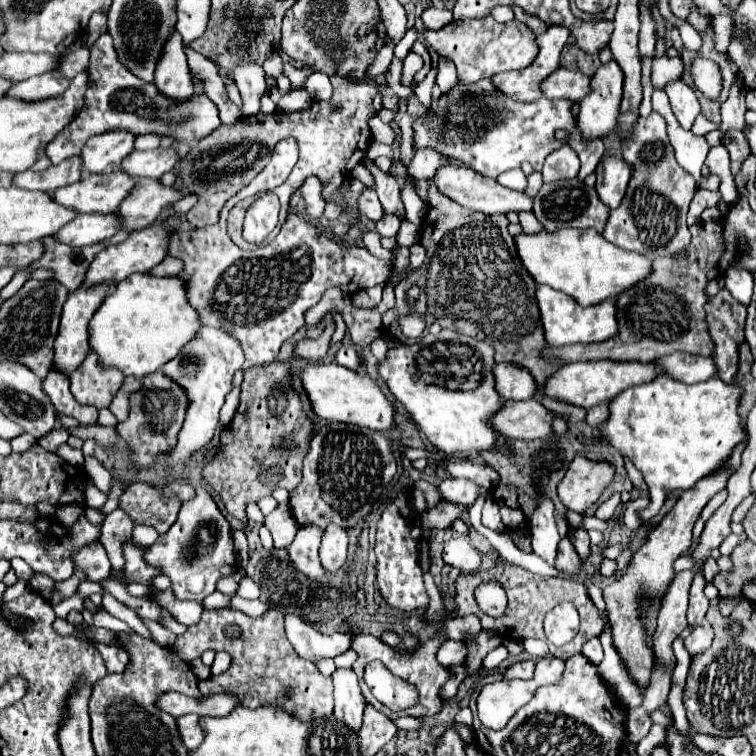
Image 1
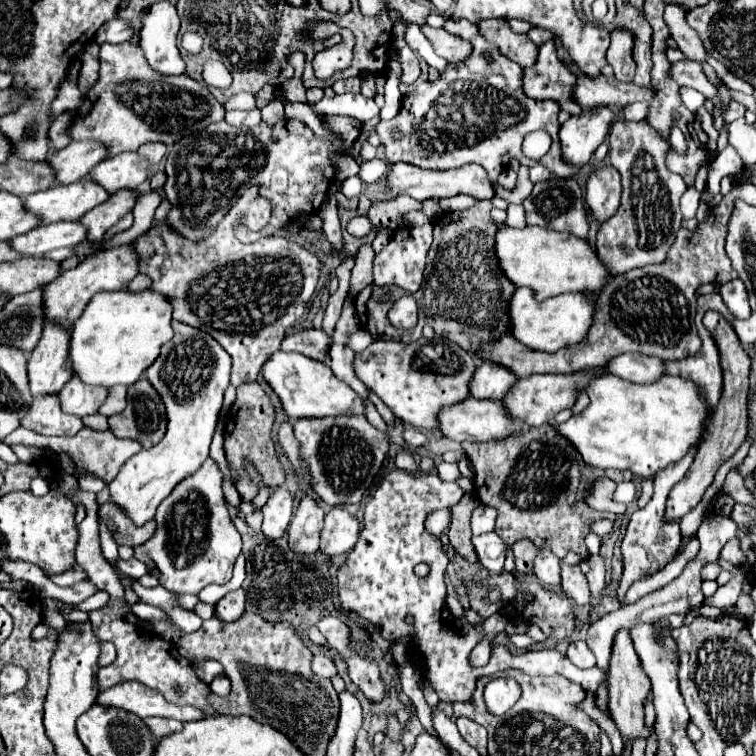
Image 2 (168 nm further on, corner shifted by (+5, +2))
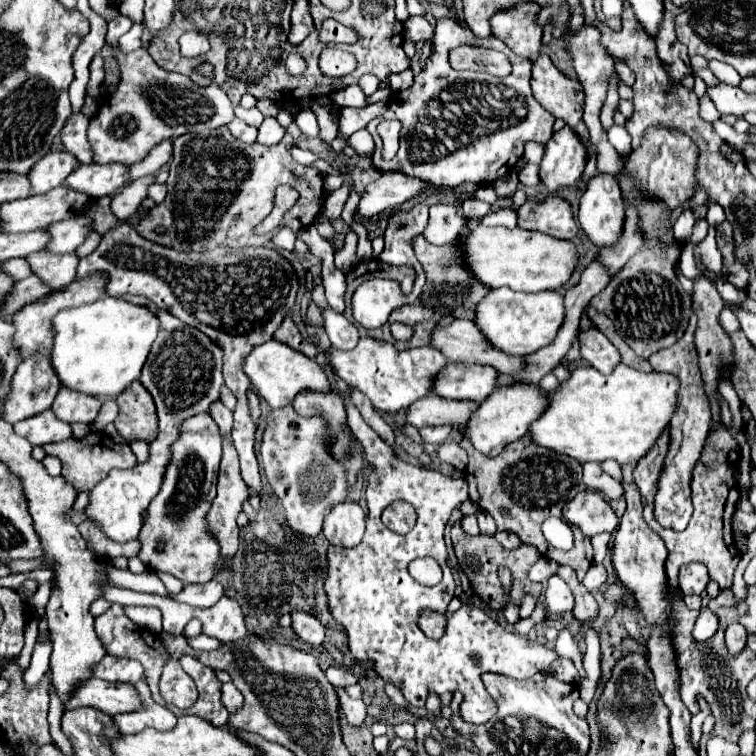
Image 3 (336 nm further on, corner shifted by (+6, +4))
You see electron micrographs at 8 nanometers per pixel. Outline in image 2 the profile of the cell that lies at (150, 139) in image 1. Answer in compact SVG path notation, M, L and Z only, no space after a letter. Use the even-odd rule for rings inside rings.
M147 143L139 149L139 155L145 157L151 165L157 165L165 153L167 153L167 147L163 143Z

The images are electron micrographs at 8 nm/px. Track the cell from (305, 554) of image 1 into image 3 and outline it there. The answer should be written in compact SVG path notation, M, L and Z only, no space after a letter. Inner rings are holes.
M288 405L270 411L266 417L266 429L262 437L262 463L272 493L282 501L288 525L292 531L304 537L316 537L322 531L324 517L332 507L346 499L348 485L344 483L344 471L336 459L328 455L328 429L320 417L304 419Z

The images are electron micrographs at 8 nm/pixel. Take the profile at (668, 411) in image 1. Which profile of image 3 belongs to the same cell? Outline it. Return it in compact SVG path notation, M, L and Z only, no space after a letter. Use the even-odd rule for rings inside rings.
M622 363L616 367L616 371L612 371L612 375L602 375L594 367L578 367L572 371L566 383L560 383L560 387L550 393L550 407L536 423L532 423L530 433L536 445L574 457L580 463L602 463L606 459L614 459L620 465L636 465L654 447L658 437L668 429L672 415L678 407L678 387L680 381L672 373L644 373Z

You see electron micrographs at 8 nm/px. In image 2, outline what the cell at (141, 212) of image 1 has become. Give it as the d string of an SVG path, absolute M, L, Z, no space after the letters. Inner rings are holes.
M121 189L119 193L113 193L109 197L109 201L103 201L101 205L97 205L97 209L91 209L89 213L85 213L85 217L81 217L81 225L85 225L87 229L87 241L101 241L103 235L107 233L109 227L113 227L125 213L129 213L135 207L137 201L137 193L129 191L129 189Z

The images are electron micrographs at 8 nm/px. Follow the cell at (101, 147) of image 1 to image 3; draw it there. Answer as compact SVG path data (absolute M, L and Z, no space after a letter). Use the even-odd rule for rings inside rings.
M66 149L60 151L50 151L32 171L28 173L30 183L32 183L32 193L44 193L50 191L62 183L66 183L68 175L78 167L76 155L72 155Z

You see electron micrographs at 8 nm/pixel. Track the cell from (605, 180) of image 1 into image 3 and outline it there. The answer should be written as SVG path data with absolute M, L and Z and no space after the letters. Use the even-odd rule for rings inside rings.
M596 173L588 185L584 195L580 197L580 207L578 207L578 223L588 235L588 239L598 245L598 247L608 247L620 239L622 227L624 227L624 205L620 197L620 187L616 183L614 175L606 173Z

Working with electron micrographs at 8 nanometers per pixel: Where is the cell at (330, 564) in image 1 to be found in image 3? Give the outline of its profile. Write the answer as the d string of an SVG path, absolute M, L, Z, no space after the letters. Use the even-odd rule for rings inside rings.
M354 501L338 503L324 521L322 533L334 547L356 547L364 535L366 515Z

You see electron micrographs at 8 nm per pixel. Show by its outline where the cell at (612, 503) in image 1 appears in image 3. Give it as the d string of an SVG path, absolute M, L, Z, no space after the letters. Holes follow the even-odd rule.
M584 463L584 485L590 491L604 493L608 499L618 499L624 495L624 487L600 469L598 463Z

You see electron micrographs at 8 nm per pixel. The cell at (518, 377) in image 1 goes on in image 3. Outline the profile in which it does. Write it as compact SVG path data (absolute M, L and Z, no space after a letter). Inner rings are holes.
M448 363L436 377L434 393L446 399L468 399L482 403L498 385L498 371L488 365Z

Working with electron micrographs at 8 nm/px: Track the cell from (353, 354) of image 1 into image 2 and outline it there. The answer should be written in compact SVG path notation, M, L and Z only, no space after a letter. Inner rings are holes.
M301 329L297 333L287 335L281 343L281 349L283 351L299 351L311 359L325 361L327 345L329 345L329 337L321 329Z

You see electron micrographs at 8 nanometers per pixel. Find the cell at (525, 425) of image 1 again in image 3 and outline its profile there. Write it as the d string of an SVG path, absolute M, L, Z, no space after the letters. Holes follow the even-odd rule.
M426 395L408 407L408 423L418 429L426 425L452 425L456 431L464 431L476 409L478 403L474 401L454 401L438 395Z

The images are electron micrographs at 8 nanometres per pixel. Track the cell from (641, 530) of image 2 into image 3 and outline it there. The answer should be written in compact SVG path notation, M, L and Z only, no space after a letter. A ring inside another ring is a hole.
M696 315L690 317L690 325L684 333L684 339L680 343L674 343L672 347L658 351L652 355L648 361L654 371L664 371L664 373L674 373L680 379L680 403L676 409L676 415L672 417L670 423L670 445L668 445L668 455L664 459L664 469L660 473L658 481L658 491L654 497L654 517L663 527L674 527L679 530L678 523L685 523L685 529L692 515L692 503L690 503L690 481L692 481L692 471L696 461L700 459L700 453L704 449L708 431L712 427L712 417L710 417L710 407L708 407L708 397L704 395L702 387L702 373L698 367L698 351L694 345L694 329L696 329Z

